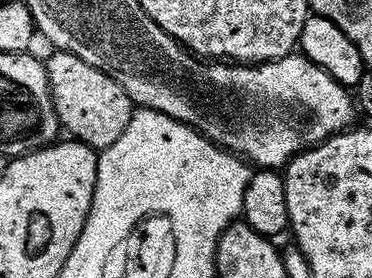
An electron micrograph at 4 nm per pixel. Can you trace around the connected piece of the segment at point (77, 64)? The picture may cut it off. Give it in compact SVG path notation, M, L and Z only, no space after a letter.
M55 50L53 54L46 61L47 77L61 128L69 136L94 150L105 149L126 129L132 118L132 100L114 79L73 53Z

